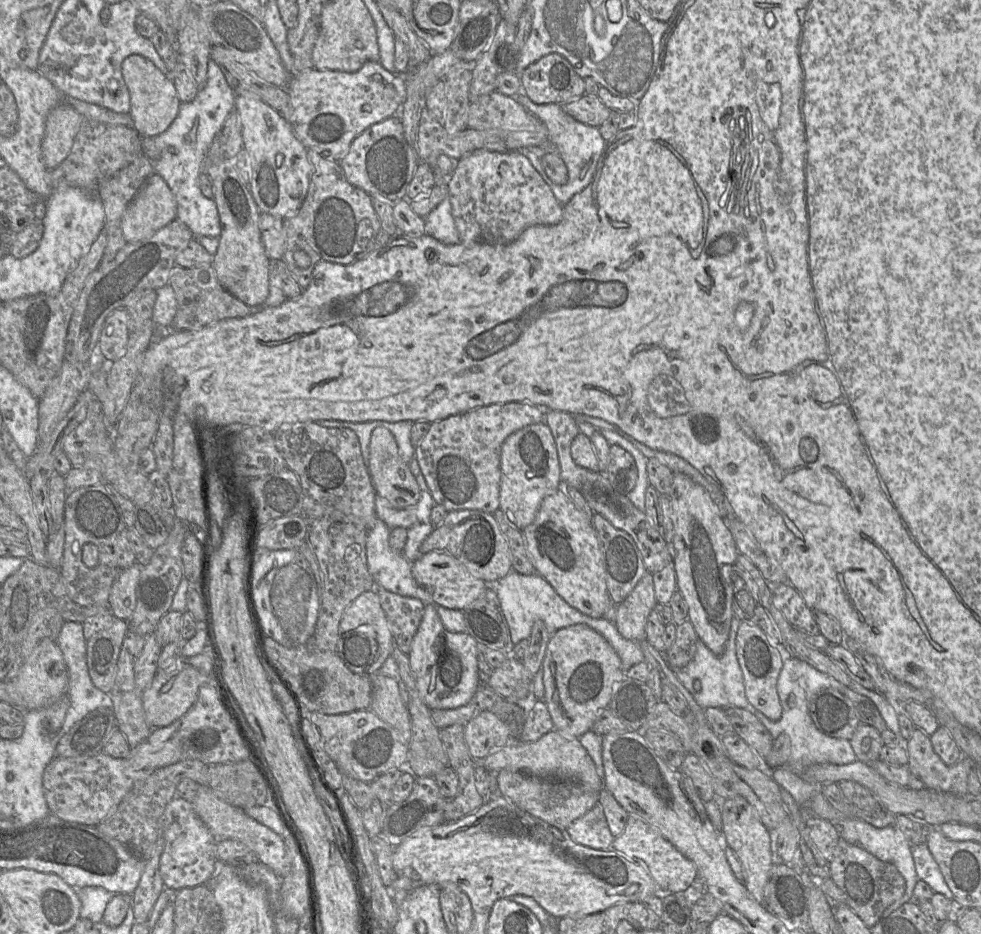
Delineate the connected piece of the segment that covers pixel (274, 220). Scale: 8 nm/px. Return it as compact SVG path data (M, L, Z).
M261 213L259 228L267 256L270 260L282 259L286 248L284 219L272 214Z

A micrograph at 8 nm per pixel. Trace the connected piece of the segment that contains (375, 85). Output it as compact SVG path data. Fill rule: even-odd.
M367 62L353 73L310 69L291 76L287 87L291 108L290 126L300 142L321 157L340 162L352 141L364 130L389 117L397 116L406 99L406 79L387 71L379 62Z

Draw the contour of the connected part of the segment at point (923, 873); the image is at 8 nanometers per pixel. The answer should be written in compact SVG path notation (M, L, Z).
M926 843L913 846L912 855L919 879L926 882L936 893L953 900L953 893Z

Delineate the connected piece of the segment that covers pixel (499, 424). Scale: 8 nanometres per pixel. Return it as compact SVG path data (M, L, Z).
M524 402L478 407L430 422L430 428L415 447L415 459L436 504L448 511L479 510L493 514L500 509L501 446L513 432L544 421L545 410Z

